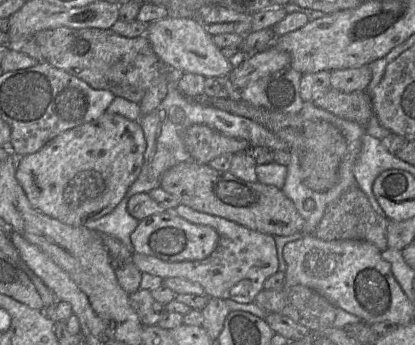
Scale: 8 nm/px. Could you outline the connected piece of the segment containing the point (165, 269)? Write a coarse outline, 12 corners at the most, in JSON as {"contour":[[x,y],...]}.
{"contour":[[185,205],[174,212],[214,228],[199,261],[134,253],[142,273],[183,278],[205,295],[253,303],[278,272],[274,237]]}

